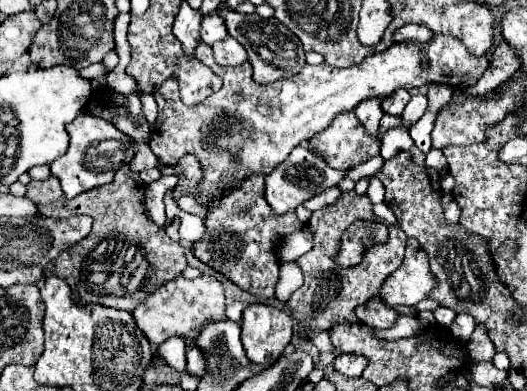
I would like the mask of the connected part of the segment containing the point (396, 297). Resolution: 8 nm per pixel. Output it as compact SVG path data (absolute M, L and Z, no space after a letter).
M409 238L403 264L385 278L379 298L383 298L389 306L415 306L421 300L431 298L431 290L435 284L437 278L429 270L427 252L419 246L419 240Z

